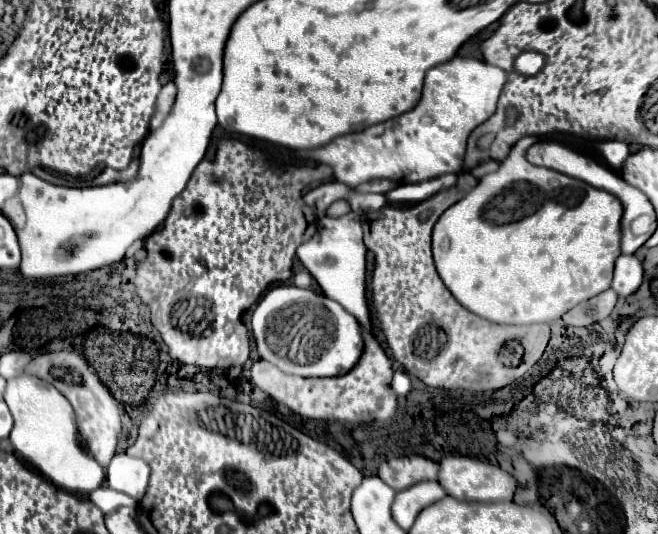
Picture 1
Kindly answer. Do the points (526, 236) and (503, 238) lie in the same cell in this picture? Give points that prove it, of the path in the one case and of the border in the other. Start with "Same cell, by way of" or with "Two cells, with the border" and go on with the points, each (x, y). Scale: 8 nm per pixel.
Same cell, by way of (503, 232)

